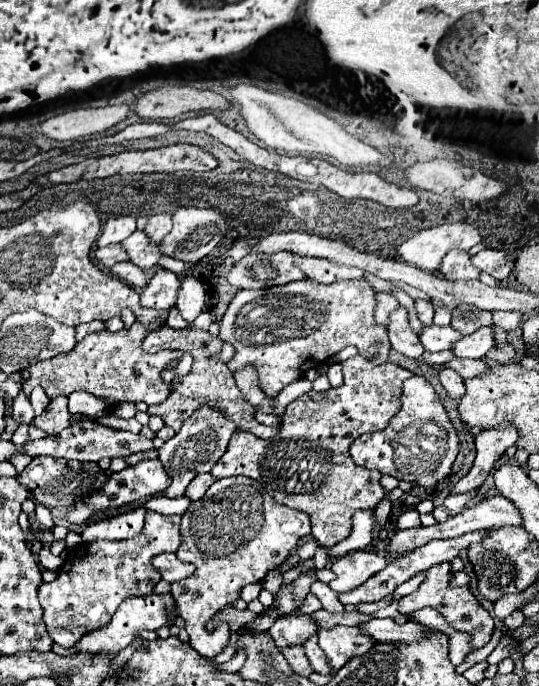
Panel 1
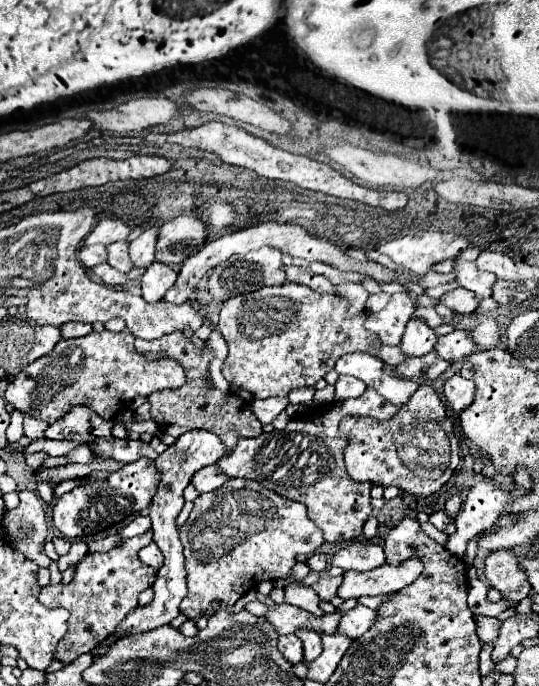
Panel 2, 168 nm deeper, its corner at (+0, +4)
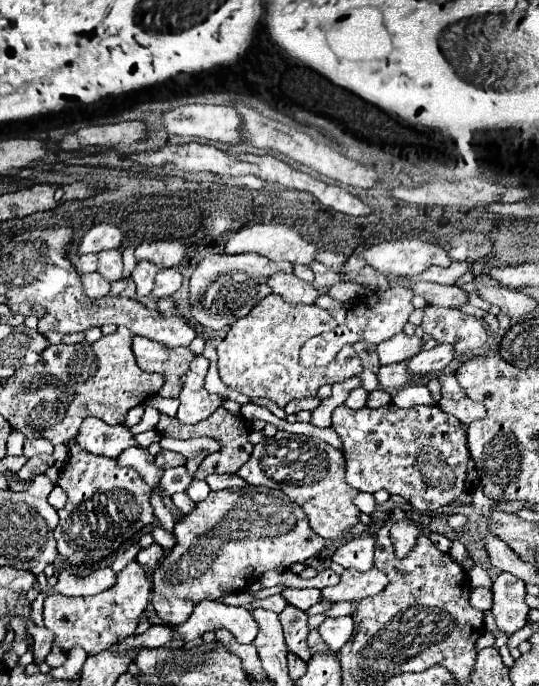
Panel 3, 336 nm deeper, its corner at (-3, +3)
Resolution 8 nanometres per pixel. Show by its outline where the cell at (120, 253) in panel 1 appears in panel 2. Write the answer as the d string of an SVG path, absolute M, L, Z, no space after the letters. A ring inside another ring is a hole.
M83 246L79 250L79 260L85 268L93 268L107 260L107 250L103 246Z

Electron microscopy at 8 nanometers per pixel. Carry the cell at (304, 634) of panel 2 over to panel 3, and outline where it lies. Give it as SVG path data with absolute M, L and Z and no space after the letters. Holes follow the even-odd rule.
M286 605L286 609L278 617L280 617L280 623L284 627L284 639L286 639L288 649L294 651L300 659L308 661L312 657L310 647L306 647L306 643L308 643L306 639L310 633L308 615L304 611L300 611L298 607Z

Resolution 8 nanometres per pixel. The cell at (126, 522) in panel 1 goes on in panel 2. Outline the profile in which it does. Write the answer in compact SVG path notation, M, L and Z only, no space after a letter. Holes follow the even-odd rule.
M137 516L129 526L125 526L119 534L123 538L131 538L131 536L139 536L139 534L145 534L147 530L151 530L151 520L147 516Z

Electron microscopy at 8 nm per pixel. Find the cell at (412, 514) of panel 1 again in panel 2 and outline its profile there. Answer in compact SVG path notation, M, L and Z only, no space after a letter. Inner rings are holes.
M421 522L421 528L432 539L434 539L442 547L445 547L447 542L447 535L437 530L430 522Z

